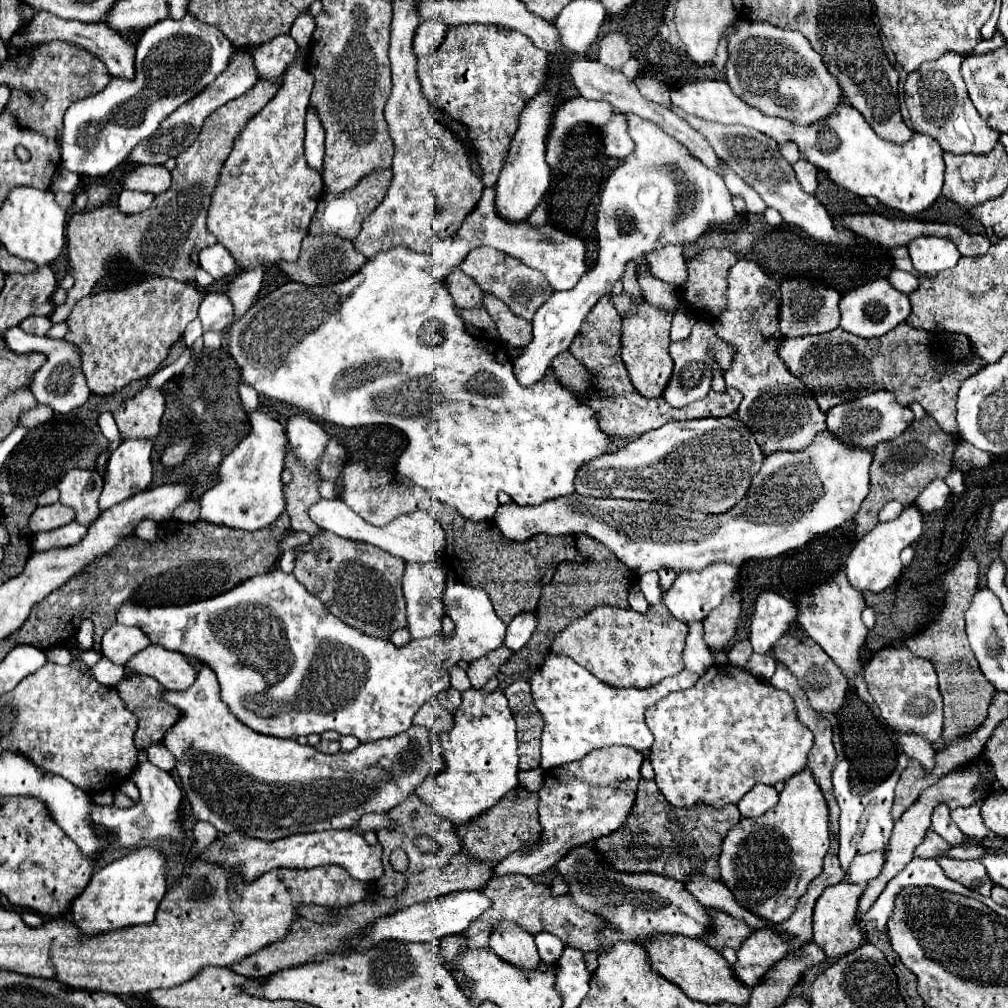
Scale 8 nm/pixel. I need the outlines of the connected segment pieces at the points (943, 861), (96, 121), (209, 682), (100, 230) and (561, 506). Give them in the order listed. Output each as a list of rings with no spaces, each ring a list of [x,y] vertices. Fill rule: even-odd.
[[[938,857],[936,861],[940,863],[940,867],[944,869],[944,873],[950,879],[960,881],[964,887],[974,889],[982,895],[990,895],[992,881],[990,881],[990,877],[984,871],[984,865],[980,861],[956,861],[950,857]]]
[[[186,15],[180,21],[164,19],[152,27],[148,27],[136,43],[136,77],[132,81],[112,77],[110,85],[88,99],[74,103],[64,115],[64,133],[60,139],[62,149],[62,167],[88,177],[108,175],[114,167],[118,167],[126,155],[150,135],[156,133],[160,123],[188,99],[198,95],[206,85],[210,85],[230,63],[234,53],[234,45],[218,31],[216,27],[198,21],[194,15]]]
[[[202,667],[194,685],[184,691],[166,691],[164,701],[180,709],[182,719],[176,721],[164,735],[164,747],[176,759],[176,771],[182,791],[190,801],[192,813],[200,821],[212,823],[218,833],[238,831],[252,839],[276,841],[294,833],[312,833],[326,829],[350,829],[366,813],[388,813],[396,803],[402,803],[420,781],[442,767],[440,757],[432,753],[432,737],[426,727],[412,725],[404,735],[362,743],[350,753],[324,755],[310,745],[300,745],[294,739],[268,737],[240,723],[220,699],[220,685],[210,667]]]
[[[258,81],[250,91],[216,109],[204,121],[196,141],[176,157],[176,167],[172,169],[172,187],[156,195],[148,211],[138,215],[122,215],[114,207],[98,207],[94,211],[74,213],[70,217],[66,227],[66,255],[72,265],[72,277],[76,281],[66,291],[66,301],[62,305],[56,305],[50,315],[54,325],[68,317],[80,297],[90,295],[94,283],[108,273],[106,265],[112,261],[126,261],[134,269],[154,277],[170,277],[182,283],[194,281],[200,249],[216,243],[216,237],[206,231],[204,223],[220,169],[228,153],[232,151],[234,139],[238,137],[242,127],[276,95],[276,91],[276,85]],[[88,241],[96,241],[98,245],[88,247]]]
[[[822,431],[812,445],[804,451],[776,451],[764,457],[764,467],[752,477],[748,495],[732,511],[720,515],[708,515],[700,511],[686,511],[678,507],[668,507],[666,503],[648,503],[648,501],[624,501],[624,499],[596,499],[584,495],[566,495],[560,499],[546,501],[538,507],[520,507],[516,503],[500,505],[494,523],[506,539],[526,541],[532,535],[578,535],[586,533],[588,537],[606,545],[626,567],[638,575],[648,571],[658,571],[662,567],[678,571],[702,571],[712,563],[742,565],[750,559],[772,559],[790,549],[798,549],[830,529],[840,527],[850,521],[860,503],[868,495],[868,469],[872,463],[872,453],[862,447],[852,447],[840,441],[834,433]]]

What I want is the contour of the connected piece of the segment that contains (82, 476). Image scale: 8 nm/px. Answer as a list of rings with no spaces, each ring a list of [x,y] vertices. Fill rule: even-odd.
[[[70,469],[58,483],[60,503],[72,505],[78,523],[90,525],[100,515],[98,495],[102,491],[102,483],[104,481],[96,471],[84,469]]]

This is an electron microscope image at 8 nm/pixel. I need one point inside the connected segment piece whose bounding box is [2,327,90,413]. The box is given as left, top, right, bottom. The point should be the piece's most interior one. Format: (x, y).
(60, 385)

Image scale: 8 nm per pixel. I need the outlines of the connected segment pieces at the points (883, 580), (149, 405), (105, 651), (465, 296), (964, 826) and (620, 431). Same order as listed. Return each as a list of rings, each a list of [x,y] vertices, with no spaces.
[[[916,505],[905,507],[900,516],[890,521],[890,523],[876,525],[870,533],[866,533],[853,547],[850,553],[850,563],[846,563],[848,581],[861,592],[874,591],[874,593],[880,593],[886,587],[890,587],[898,579],[898,575],[902,571],[900,551],[904,547],[908,547],[910,543],[914,543],[920,537],[922,531],[922,512]]]
[[[142,389],[136,397],[126,399],[114,413],[114,421],[122,439],[154,439],[160,431],[160,417],[164,413],[164,395],[160,389]]]
[[[112,625],[104,637],[102,637],[102,655],[106,655],[116,665],[126,665],[126,661],[148,647],[152,641],[148,641],[148,635],[140,631],[138,627],[128,625]]]
[[[460,269],[452,271],[446,277],[444,285],[448,287],[448,293],[452,295],[452,301],[456,303],[456,307],[472,309],[482,305],[482,289],[476,283],[472,283],[472,279],[464,275]]]
[[[978,805],[954,809],[950,815],[952,815],[952,821],[958,825],[958,829],[960,829],[966,837],[972,837],[972,839],[984,839],[984,837],[990,835],[988,827],[986,827],[984,821],[982,821],[980,807],[978,807]]]
[[[608,295],[600,297],[598,303],[590,309],[586,315],[576,339],[570,345],[570,353],[592,373],[592,395],[582,395],[580,403],[596,411],[600,431],[604,431],[610,437],[616,439],[628,439],[642,435],[646,431],[658,429],[668,421],[680,421],[680,419],[702,419],[702,417],[728,417],[728,413],[736,411],[742,395],[736,389],[728,389],[726,393],[710,391],[708,397],[702,401],[694,401],[692,405],[686,405],[682,409],[674,409],[664,399],[646,399],[642,397],[630,383],[628,371],[620,359],[620,337],[622,337],[622,321],[614,305],[610,303]]]

